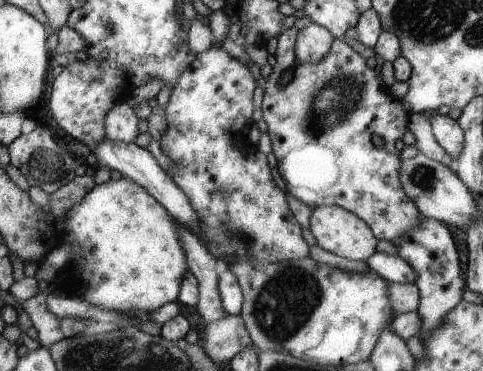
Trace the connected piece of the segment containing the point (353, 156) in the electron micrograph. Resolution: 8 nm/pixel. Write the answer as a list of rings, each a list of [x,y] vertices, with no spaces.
[[[333,45],[323,59],[305,63],[293,60],[293,56],[285,56],[285,52],[281,52],[281,47],[278,46],[270,63],[272,69],[265,79],[260,109],[272,153],[276,158],[276,168],[285,181],[286,191],[311,210],[331,205],[344,208],[364,220],[377,240],[389,241],[396,246],[398,256],[416,274],[413,283],[418,288],[419,302],[415,312],[419,315],[420,327],[415,336],[421,340],[421,335],[433,332],[444,323],[447,312],[461,302],[465,288],[459,269],[459,256],[446,225],[434,219],[423,218],[400,185],[399,164],[402,162],[399,162],[399,154],[393,146],[393,142],[405,132],[407,124],[407,114],[400,98],[394,97],[387,88],[381,88],[375,72],[365,66],[365,60],[351,48],[337,48]]]

